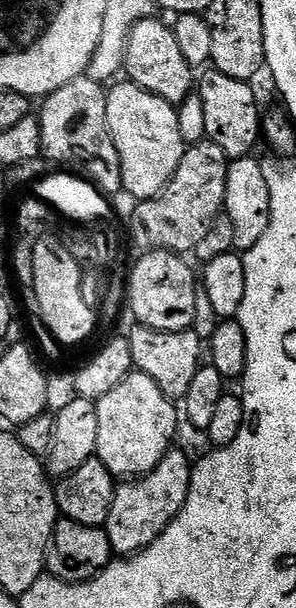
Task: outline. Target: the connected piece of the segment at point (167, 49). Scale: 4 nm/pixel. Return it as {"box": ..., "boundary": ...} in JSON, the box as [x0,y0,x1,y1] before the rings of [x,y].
{"box":[123,16,195,107],"boundary":[[[157,16],[148,18],[135,24],[135,28],[131,28],[125,45],[123,70],[128,81],[167,100],[172,106],[179,107],[187,100],[189,94],[194,93],[195,70],[187,64],[187,60],[183,60],[183,51],[179,49],[179,43],[175,41],[172,25],[168,21],[160,22],[159,18]]]}

